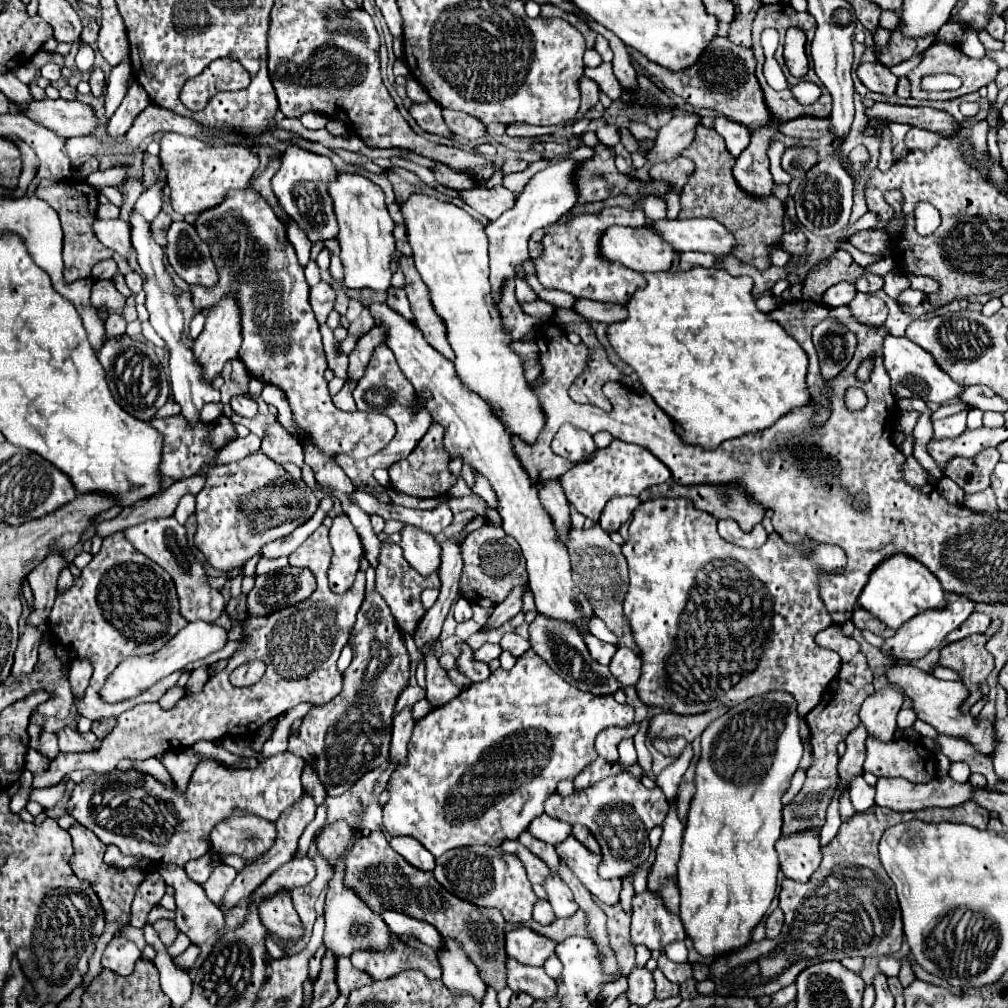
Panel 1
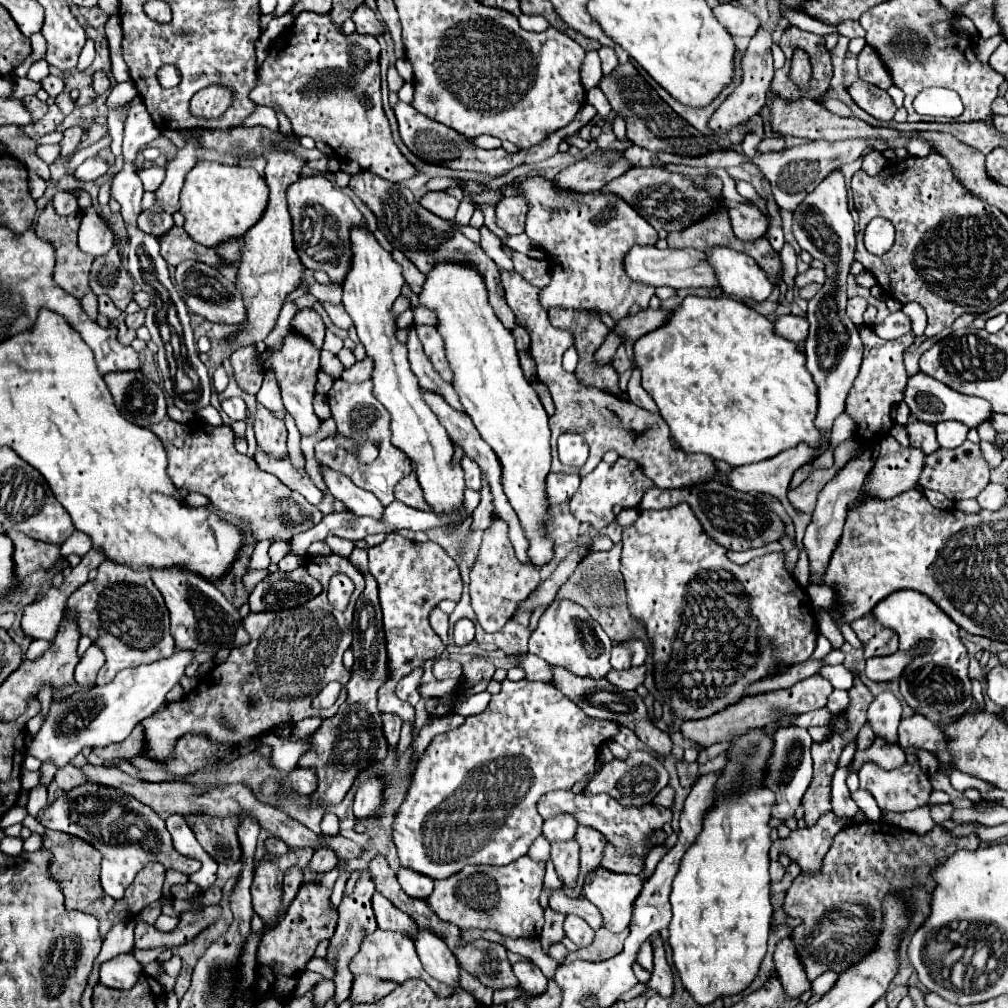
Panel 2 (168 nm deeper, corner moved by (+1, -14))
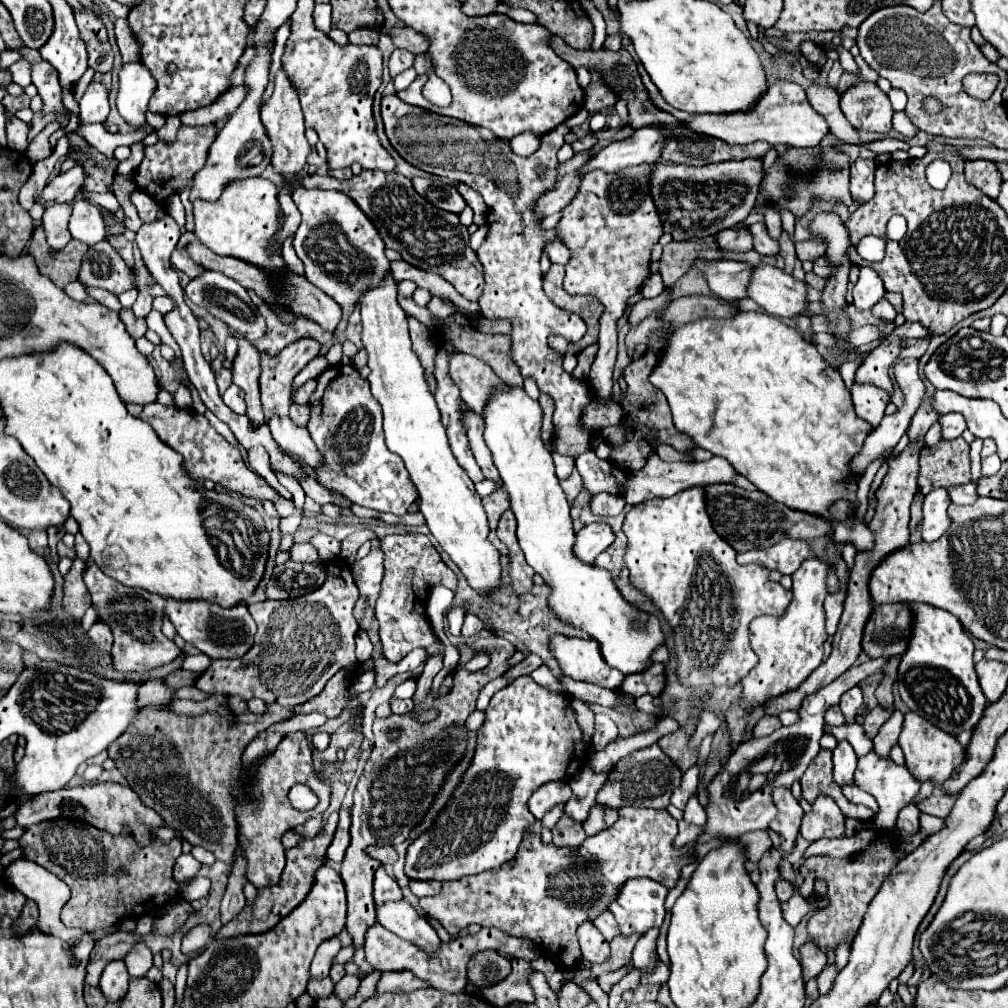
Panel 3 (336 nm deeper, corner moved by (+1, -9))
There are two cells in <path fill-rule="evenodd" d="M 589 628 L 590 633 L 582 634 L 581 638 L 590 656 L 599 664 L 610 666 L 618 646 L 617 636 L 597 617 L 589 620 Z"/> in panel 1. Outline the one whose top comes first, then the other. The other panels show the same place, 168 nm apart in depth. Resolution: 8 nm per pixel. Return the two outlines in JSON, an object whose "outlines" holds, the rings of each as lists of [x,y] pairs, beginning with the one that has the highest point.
{"outlines":[[[[595,617],[589,620],[589,628],[591,635],[597,637],[602,642],[611,643],[614,646],[618,646],[617,636],[615,633],[607,628],[606,624],[599,618]]],[[[591,633],[582,634],[581,638],[583,643],[586,643],[590,656],[595,661],[598,661],[599,664],[610,666],[610,662],[612,662],[612,658],[615,655],[616,646],[600,641]]]]}

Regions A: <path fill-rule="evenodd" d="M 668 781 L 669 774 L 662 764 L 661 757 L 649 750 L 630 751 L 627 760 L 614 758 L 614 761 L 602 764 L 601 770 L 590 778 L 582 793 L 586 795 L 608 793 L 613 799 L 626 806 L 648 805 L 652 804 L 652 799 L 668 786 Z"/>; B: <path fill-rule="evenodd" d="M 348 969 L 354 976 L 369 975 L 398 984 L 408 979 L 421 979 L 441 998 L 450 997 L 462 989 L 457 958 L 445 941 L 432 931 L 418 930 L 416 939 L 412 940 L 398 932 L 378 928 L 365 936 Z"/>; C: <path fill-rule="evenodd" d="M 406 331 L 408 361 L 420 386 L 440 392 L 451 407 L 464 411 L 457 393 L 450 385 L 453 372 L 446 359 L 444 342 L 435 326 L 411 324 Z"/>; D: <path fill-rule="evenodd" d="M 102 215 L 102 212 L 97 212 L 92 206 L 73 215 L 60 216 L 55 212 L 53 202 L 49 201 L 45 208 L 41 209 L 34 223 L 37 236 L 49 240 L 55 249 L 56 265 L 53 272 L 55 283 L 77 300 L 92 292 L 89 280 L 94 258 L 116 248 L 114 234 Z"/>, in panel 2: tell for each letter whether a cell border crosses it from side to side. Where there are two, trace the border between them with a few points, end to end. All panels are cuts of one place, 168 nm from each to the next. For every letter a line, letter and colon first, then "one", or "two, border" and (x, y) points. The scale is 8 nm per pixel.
A: one
B: two, border (414, 940), (413, 944), (422, 966), (434, 978), (443, 982), (452, 992)
C: two, border (414, 324), (416, 335), (421, 343), (424, 354), (432, 367), (449, 382)
D: two, border (82, 211), (77, 232), (77, 245), (93, 258)

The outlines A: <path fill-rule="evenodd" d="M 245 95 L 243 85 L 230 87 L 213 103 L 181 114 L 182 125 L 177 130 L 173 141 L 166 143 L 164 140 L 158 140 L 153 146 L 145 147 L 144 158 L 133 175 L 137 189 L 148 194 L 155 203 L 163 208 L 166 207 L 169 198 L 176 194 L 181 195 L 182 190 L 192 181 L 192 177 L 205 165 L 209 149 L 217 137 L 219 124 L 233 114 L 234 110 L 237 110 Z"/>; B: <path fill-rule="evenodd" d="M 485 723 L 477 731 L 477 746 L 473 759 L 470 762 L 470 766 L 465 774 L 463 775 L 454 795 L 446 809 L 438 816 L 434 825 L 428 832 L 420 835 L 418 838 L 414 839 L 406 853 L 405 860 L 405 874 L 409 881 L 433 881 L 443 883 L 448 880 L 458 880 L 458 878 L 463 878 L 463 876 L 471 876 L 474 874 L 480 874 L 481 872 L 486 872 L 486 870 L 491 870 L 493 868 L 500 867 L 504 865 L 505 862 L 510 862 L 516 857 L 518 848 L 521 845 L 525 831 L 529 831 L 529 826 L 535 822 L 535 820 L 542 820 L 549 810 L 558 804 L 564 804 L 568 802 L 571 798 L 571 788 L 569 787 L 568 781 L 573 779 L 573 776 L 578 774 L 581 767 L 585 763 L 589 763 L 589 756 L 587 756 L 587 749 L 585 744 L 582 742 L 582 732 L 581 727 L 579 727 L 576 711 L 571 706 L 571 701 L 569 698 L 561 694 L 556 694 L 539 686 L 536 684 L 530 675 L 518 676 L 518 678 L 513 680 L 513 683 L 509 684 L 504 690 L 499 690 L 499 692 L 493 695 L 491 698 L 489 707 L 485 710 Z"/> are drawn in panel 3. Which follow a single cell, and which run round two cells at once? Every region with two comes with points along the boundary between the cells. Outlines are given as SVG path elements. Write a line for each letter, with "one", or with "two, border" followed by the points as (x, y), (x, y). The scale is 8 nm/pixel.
A: two, border (218, 124), (210, 122), (194, 126), (182, 125)
B: two, border (567, 782), (554, 780), (543, 783), (528, 798), (526, 805), (535, 819)

